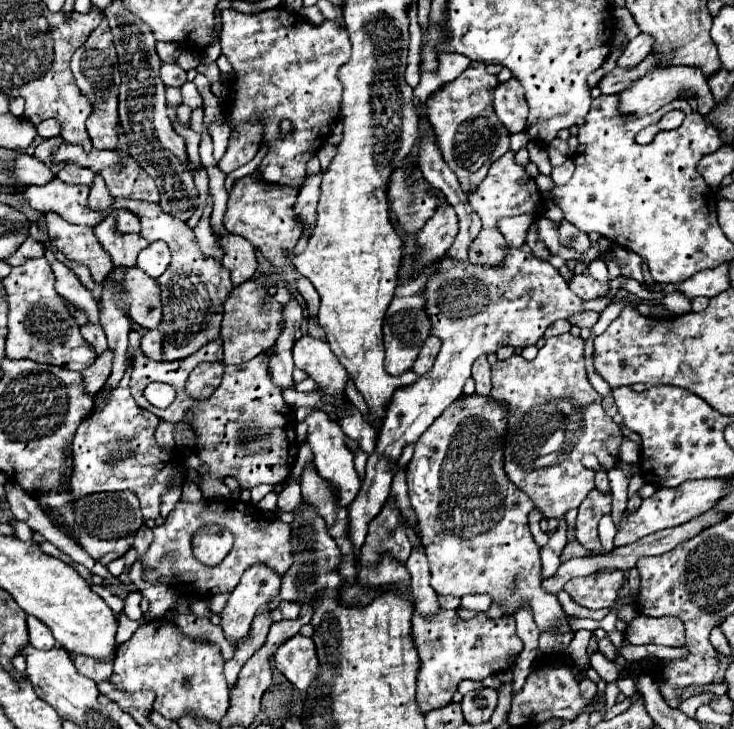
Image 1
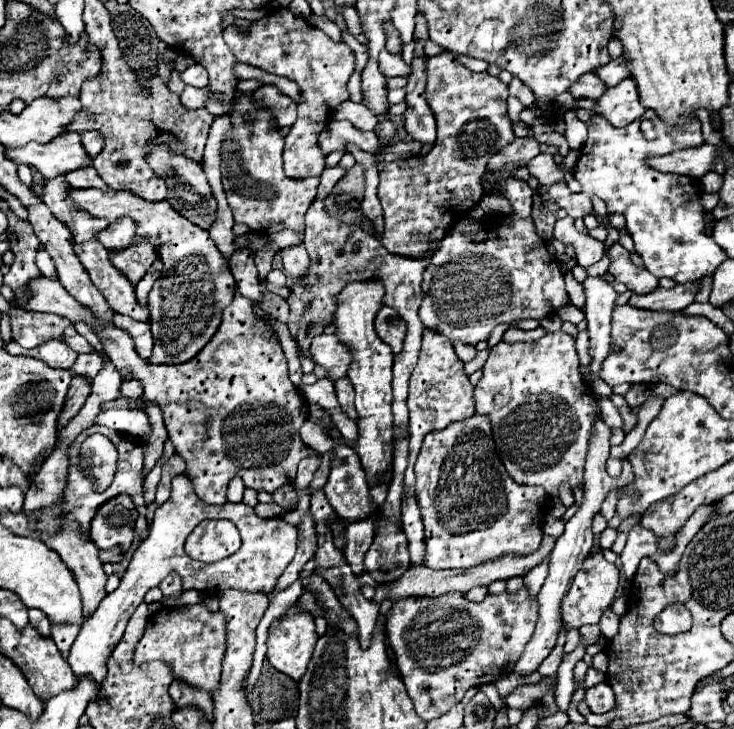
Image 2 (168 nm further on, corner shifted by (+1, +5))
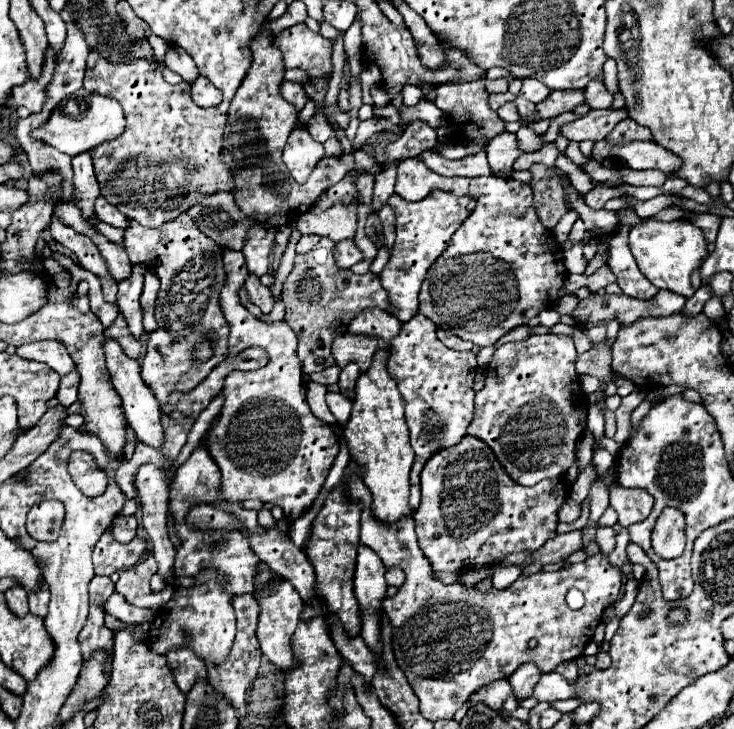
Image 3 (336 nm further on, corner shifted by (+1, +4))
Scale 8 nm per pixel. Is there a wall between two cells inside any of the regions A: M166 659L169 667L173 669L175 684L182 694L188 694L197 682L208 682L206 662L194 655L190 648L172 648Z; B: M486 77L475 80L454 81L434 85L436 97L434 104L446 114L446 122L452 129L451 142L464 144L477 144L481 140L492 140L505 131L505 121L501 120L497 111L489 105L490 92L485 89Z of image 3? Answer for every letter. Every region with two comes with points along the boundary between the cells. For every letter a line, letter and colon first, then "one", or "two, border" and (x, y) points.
A: one
B: one

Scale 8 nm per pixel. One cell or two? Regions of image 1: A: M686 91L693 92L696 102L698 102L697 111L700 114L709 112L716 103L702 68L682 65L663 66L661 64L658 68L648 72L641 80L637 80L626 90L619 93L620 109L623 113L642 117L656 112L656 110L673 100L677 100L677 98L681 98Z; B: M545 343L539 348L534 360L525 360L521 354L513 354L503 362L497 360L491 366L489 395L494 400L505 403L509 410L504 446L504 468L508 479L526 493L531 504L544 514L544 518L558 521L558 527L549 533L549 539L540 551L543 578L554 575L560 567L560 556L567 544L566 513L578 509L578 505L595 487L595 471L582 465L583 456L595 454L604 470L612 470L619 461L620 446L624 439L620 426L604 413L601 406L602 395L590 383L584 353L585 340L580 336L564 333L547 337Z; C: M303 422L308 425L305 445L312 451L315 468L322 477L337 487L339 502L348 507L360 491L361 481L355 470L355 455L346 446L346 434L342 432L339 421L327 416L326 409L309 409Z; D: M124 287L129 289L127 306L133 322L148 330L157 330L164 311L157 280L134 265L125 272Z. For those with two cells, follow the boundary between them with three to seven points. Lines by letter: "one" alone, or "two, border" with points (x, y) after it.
A: one
B: one
C: one
D: one

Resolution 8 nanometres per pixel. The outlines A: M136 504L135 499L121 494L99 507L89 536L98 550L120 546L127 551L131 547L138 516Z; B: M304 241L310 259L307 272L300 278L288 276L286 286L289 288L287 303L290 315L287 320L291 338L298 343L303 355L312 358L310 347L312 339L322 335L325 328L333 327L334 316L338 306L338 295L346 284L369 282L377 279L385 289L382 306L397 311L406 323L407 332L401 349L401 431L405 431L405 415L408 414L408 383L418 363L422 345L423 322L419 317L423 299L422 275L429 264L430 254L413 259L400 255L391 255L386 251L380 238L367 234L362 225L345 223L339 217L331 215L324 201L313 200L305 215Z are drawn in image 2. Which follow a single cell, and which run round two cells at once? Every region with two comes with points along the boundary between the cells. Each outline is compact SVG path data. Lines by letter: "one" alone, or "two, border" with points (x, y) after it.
A: one
B: one

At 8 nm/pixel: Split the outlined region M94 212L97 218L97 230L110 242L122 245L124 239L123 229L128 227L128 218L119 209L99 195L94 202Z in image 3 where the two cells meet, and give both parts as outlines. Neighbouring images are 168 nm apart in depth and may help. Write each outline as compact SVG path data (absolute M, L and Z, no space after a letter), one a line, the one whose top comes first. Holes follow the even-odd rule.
M99 195L95 199L94 212L96 213L95 217L99 218L99 221L111 224L111 226L116 228L125 229L125 227L128 227L128 218L119 212L117 207L110 204L103 195Z
M97 218L97 230L105 236L110 242L116 242L117 244L122 245L124 239L124 232L122 228L116 228L107 224L106 222L99 221Z

